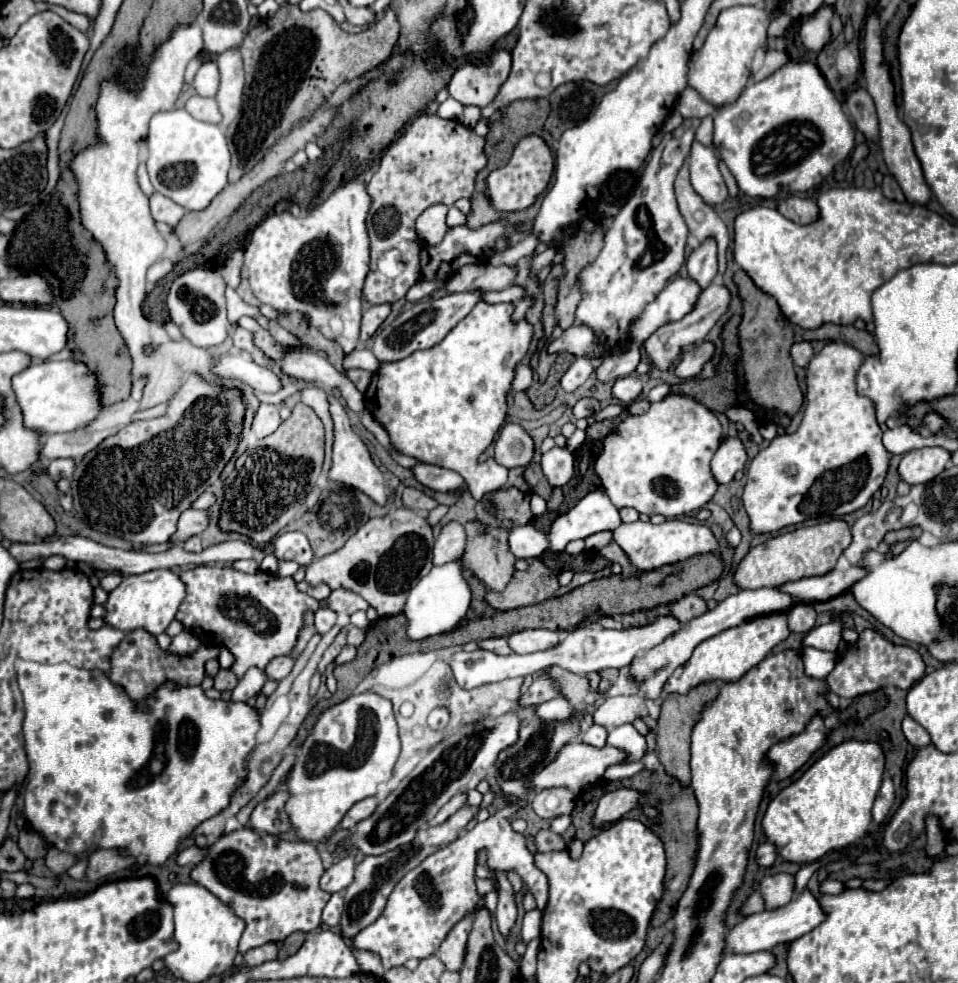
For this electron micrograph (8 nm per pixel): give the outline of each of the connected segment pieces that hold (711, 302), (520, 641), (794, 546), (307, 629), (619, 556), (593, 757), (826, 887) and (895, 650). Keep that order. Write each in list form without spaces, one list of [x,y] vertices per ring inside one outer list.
[[[711,284],[709,288],[705,288],[705,290],[701,292],[701,296],[697,298],[693,310],[691,310],[687,316],[683,316],[683,318],[677,320],[677,322],[669,322],[669,324],[661,326],[659,330],[655,330],[655,332],[643,342],[643,348],[645,348],[647,356],[651,358],[653,366],[659,368],[659,370],[667,370],[667,368],[681,356],[681,350],[683,350],[685,346],[701,342],[701,340],[709,334],[709,330],[715,326],[715,322],[721,318],[721,314],[727,312],[729,300],[731,300],[731,298],[729,298],[729,290],[727,290],[725,286]]]
[[[521,630],[507,638],[511,650],[517,654],[547,650],[559,644],[559,640],[563,640],[561,632],[551,632],[551,630]]]
[[[829,520],[817,526],[803,526],[793,532],[773,536],[745,554],[745,558],[739,562],[733,574],[733,582],[741,590],[747,590],[747,588],[763,588],[763,586],[775,588],[785,582],[801,580],[809,576],[823,576],[835,568],[837,558],[841,556],[841,552],[847,548],[849,542],[851,542],[851,532],[847,522],[843,520]]]
[[[305,612],[305,616],[303,616],[303,628],[299,630],[299,636],[297,636],[297,644],[295,644],[295,650],[293,650],[293,658],[297,658],[303,650],[305,650],[305,646],[307,646],[307,642],[311,640],[311,636],[315,634],[315,626],[313,626],[313,612]]]
[[[611,540],[609,544],[605,546],[605,548],[601,548],[601,556],[603,558],[607,558],[609,562],[615,562],[615,564],[619,564],[621,568],[623,568],[623,572],[625,574],[631,574],[631,572],[635,572],[633,568],[631,568],[631,564],[627,564],[627,556],[623,556],[623,550]]]
[[[571,742],[567,744],[555,762],[551,762],[547,768],[543,768],[543,772],[539,772],[539,776],[535,776],[531,780],[531,786],[537,786],[537,790],[545,790],[545,788],[569,788],[573,794],[579,794],[581,790],[593,786],[605,772],[607,766],[611,764],[623,764],[623,756],[625,752],[619,752],[617,748],[595,748],[583,742]]]
[[[827,879],[820,885],[820,891],[825,894],[836,895],[841,893],[845,889],[845,885],[838,880]]]
[[[865,630],[857,644],[851,644],[847,652],[839,654],[837,666],[831,672],[831,676],[825,678],[825,682],[833,694],[841,698],[855,698],[887,686],[909,690],[913,684],[917,684],[923,678],[923,674],[925,674],[925,664],[917,650],[909,646],[895,646],[875,630]]]

